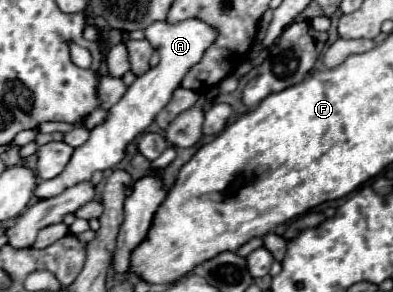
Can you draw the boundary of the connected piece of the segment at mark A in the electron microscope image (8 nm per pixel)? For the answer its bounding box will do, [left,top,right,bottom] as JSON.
[35,19,217,199]

